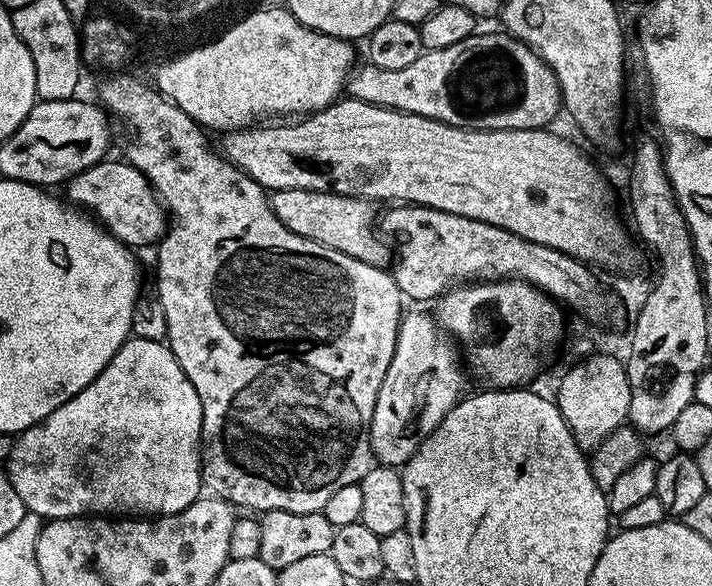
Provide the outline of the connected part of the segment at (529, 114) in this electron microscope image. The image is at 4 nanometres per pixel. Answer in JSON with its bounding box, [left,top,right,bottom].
[346,31,561,130]

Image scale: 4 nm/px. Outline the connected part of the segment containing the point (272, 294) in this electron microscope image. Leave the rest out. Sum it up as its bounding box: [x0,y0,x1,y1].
[99,74,402,514]

